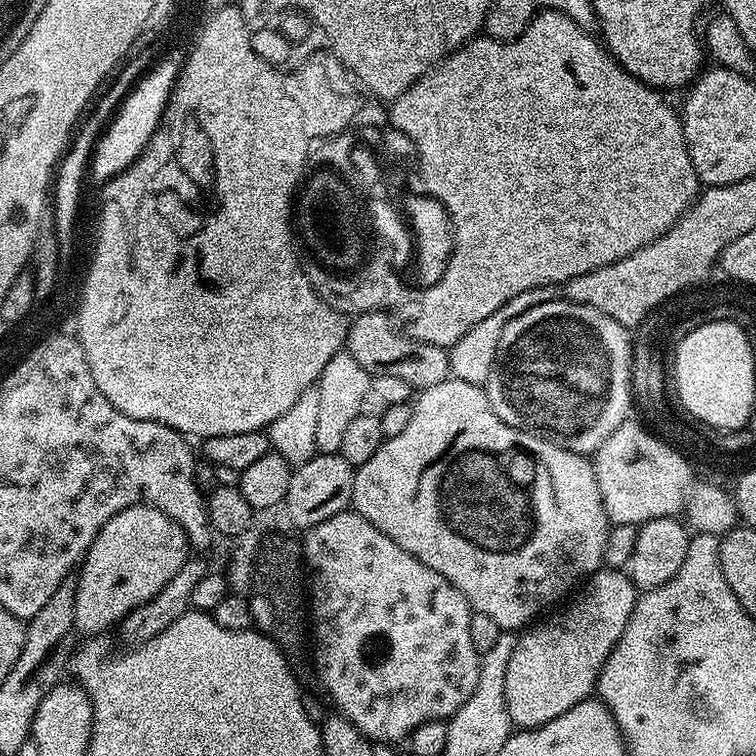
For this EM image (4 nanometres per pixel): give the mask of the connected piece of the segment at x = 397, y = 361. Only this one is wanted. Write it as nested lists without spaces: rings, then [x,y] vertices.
[[[383,311],[362,312],[348,325],[346,351],[372,376],[390,374],[402,378],[414,390],[438,386],[438,382],[449,379],[450,362],[448,349],[439,348],[430,342],[422,342],[403,334],[400,328]]]

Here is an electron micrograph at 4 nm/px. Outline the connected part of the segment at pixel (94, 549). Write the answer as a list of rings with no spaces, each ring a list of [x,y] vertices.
[[[135,504],[114,514],[114,518],[98,530],[78,568],[75,631],[85,632],[85,637],[92,638],[104,634],[107,628],[115,629],[134,609],[154,598],[189,558],[188,535],[176,520],[162,514],[162,510],[149,504]]]

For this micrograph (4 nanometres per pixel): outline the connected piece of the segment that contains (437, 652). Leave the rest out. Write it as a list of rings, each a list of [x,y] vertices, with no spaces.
[[[345,510],[334,514],[334,518],[326,518],[326,522],[318,522],[318,526],[307,529],[302,536],[302,551],[307,571],[310,573],[310,620],[316,624],[316,636],[314,632],[314,648],[316,644],[316,656],[314,652],[314,668],[320,675],[326,691],[332,695],[332,700],[337,704],[339,715],[346,717],[363,736],[380,744],[396,744],[399,740],[407,741],[412,732],[422,726],[422,722],[431,720],[447,721],[470,698],[470,694],[478,686],[480,677],[481,653],[474,650],[474,642],[470,642],[470,618],[472,609],[468,607],[468,600],[456,589],[438,570],[430,570],[414,554],[406,554],[398,542],[386,538],[382,530],[378,530],[366,518],[362,518],[355,510]]]

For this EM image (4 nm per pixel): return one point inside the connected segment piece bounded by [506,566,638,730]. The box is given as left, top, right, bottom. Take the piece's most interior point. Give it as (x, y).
(556, 665)

